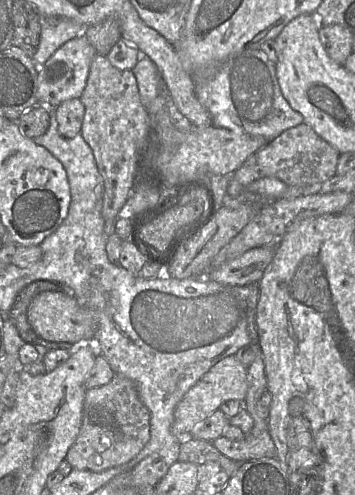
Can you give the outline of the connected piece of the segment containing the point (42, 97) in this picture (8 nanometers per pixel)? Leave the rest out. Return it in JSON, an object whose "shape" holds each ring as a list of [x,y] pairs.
{"shape":[[[80,35],[67,41],[43,64],[37,72],[37,98],[39,104],[57,107],[61,103],[77,98],[80,99],[87,83],[91,63],[97,55],[95,48],[87,38]]]}

